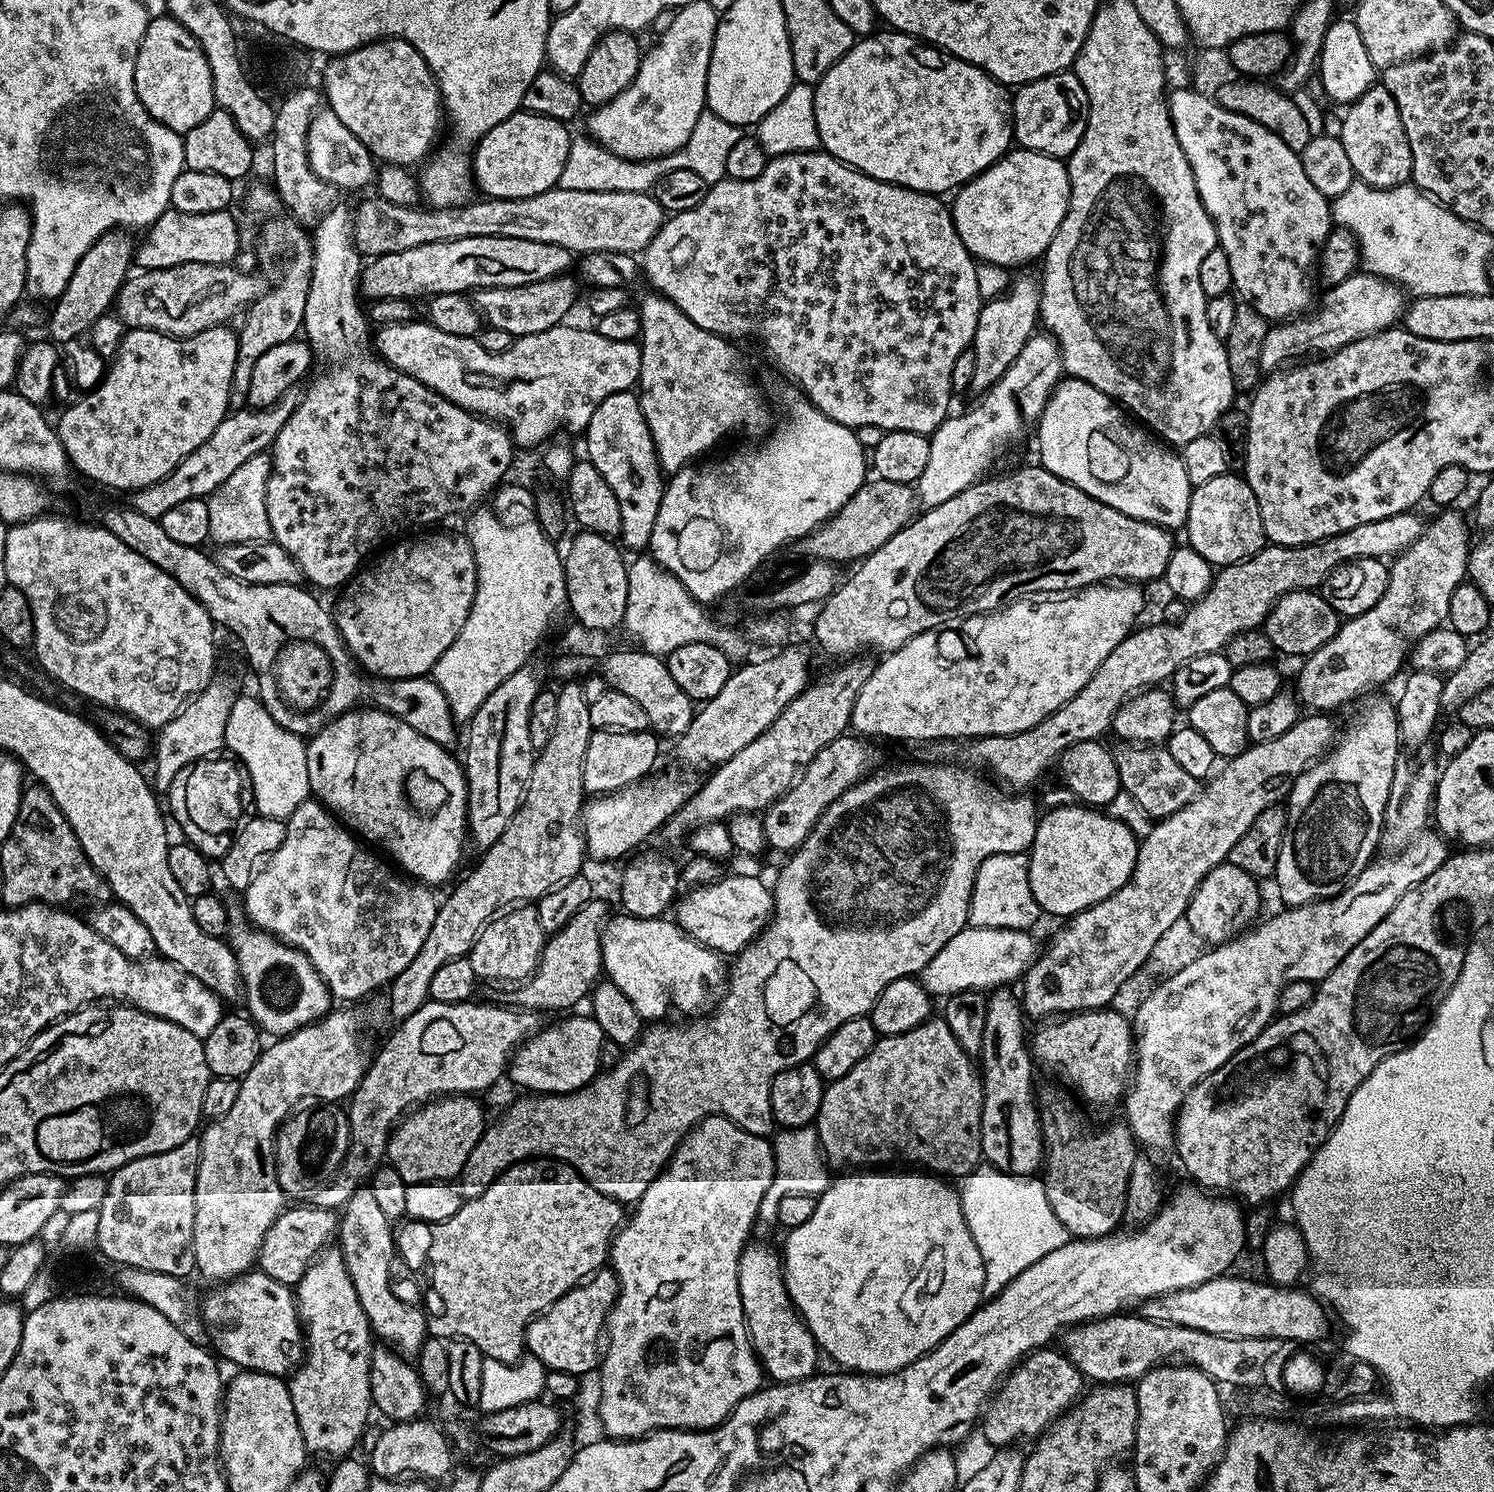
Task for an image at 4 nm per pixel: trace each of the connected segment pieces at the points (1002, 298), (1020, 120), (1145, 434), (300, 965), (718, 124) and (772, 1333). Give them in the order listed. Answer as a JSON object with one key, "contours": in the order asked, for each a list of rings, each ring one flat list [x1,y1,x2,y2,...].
{"contours":[[[1016,276,1000,296,987,301,981,307,978,314,978,326,974,330,974,338,972,339,972,349,976,355,971,387,973,393,979,394,985,392,990,386,994,386,994,382,998,382,998,378,1002,378,1002,374,1014,364,1014,358,1018,358,1018,354,1022,354,1022,346,1026,346,1028,339,1037,331,1039,315,1040,280,1032,276,1020,276,1018,278]],[[1075,71,1055,72,1015,89,1012,100,1014,140,1019,147,1067,158,1082,142,1088,125,1088,95]],[[1061,379,1038,427,1039,463,1047,472,1130,518,1169,530,1183,529,1194,486,1186,478,1179,451,1157,439,1102,390,1090,386,1090,382]],[[233,923,226,936,240,967,242,1001,244,1000,245,1006,248,1007,245,1008,247,1015,251,1016,267,1035,269,1032,269,1037,286,1036,328,1015,333,1007,334,997,306,958,306,954,253,925,251,928,248,924]],[[705,111,698,118,698,126,694,126,694,134,690,134,690,142,682,146,674,154,662,156,658,160,627,160,604,148,597,140,587,135,577,135,570,146,570,154,566,158,566,166,562,166,562,178,559,187,566,190,594,190,595,192,645,192,651,193,660,178,670,170,689,168,694,174,706,178,708,185,717,184,727,177,726,157,730,149,738,143,742,135,739,124,731,124,718,114]],[[749,1242,744,1245,738,1262,738,1294,742,1298,748,1337,763,1375,777,1384,798,1382,817,1375,816,1359,821,1359,822,1353,786,1290,781,1253,777,1249,775,1252,768,1244]]]}

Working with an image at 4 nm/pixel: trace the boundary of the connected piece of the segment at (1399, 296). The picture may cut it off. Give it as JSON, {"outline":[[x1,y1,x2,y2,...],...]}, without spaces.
{"outline":[[1357,270,1350,278,1346,278,1346,282,1338,282,1338,286,1328,288,1325,293,1311,310,1269,327,1260,355,1260,367,1265,373,1271,374,1297,358,1309,354,1331,354,1342,350,1342,346,1350,342,1358,342,1358,338,1385,332,1401,323,1406,307,1406,293,1399,284,1391,284,1381,276,1363,270]]}

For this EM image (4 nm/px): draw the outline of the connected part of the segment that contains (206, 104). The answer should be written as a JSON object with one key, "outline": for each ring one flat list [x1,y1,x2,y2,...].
{"outline":[[167,14,148,21,134,66,134,86,150,118,181,134,194,130,198,122,206,122,216,108,210,64,199,42]]}

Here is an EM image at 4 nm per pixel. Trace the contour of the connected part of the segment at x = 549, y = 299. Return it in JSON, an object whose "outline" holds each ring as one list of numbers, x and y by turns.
{"outline":[[565,274,522,286,482,288,475,293,474,303,483,323,489,328,507,330,514,338,542,334,542,330,550,330,556,324,565,323,567,316,564,315,576,304,576,284,570,277]]}

